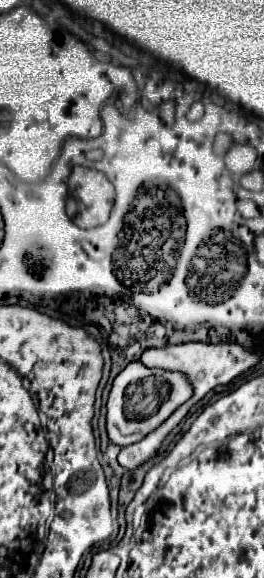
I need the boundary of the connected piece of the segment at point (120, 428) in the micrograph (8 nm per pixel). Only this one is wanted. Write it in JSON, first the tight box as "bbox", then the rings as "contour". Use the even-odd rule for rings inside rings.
{"bbox":[108,362,192,446],"contour":[[[130,362],[112,382],[108,398],[108,438],[116,446],[128,446],[156,430],[180,404],[192,396],[192,386],[180,372],[146,368],[142,362]]]}

